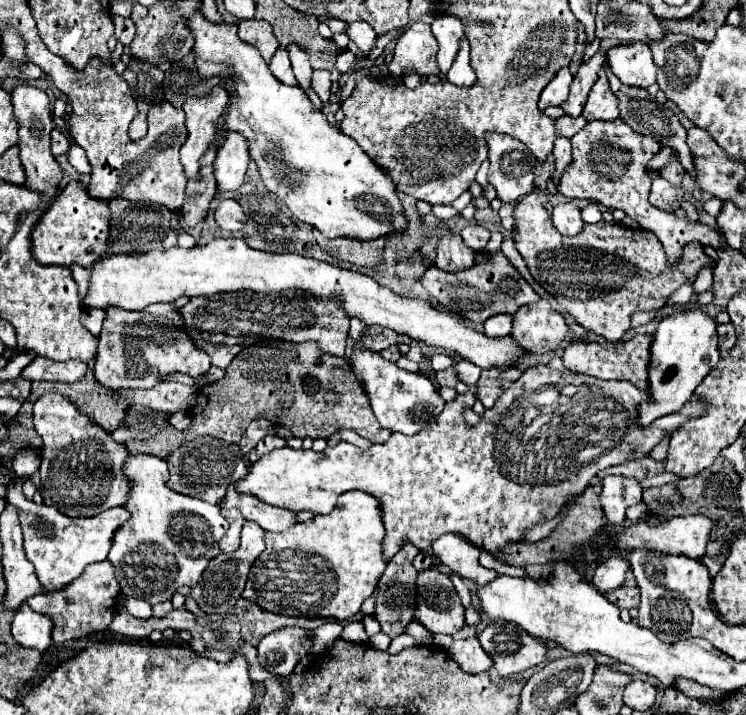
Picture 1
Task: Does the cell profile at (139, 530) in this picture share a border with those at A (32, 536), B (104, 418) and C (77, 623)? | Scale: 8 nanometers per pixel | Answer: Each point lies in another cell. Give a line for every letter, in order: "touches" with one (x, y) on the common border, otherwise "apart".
A: touches (119, 529)
B: apart
C: touches (115, 576)

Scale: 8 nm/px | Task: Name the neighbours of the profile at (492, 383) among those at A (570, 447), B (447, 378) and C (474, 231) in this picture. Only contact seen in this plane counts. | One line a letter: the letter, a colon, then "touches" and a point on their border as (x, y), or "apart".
A: touches (504, 392)
B: apart
C: apart

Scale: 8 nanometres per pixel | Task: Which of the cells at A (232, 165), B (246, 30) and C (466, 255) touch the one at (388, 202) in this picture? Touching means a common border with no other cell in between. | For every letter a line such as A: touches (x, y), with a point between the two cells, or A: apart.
A: touches (245, 138)
B: touches (250, 45)
C: apart

